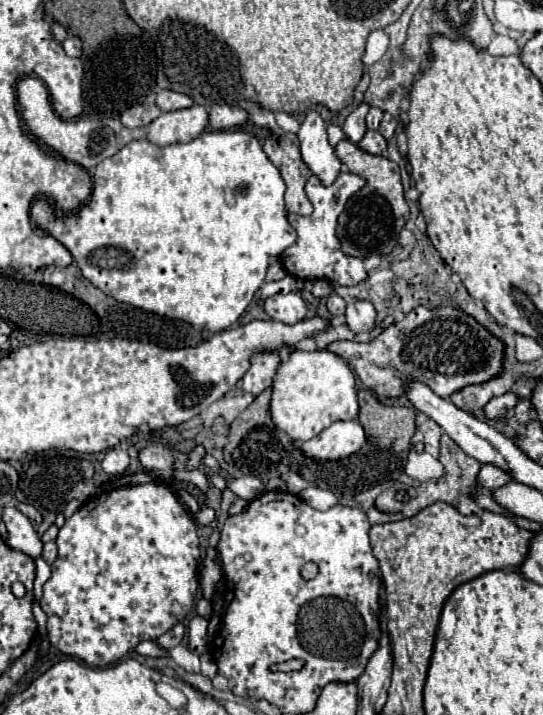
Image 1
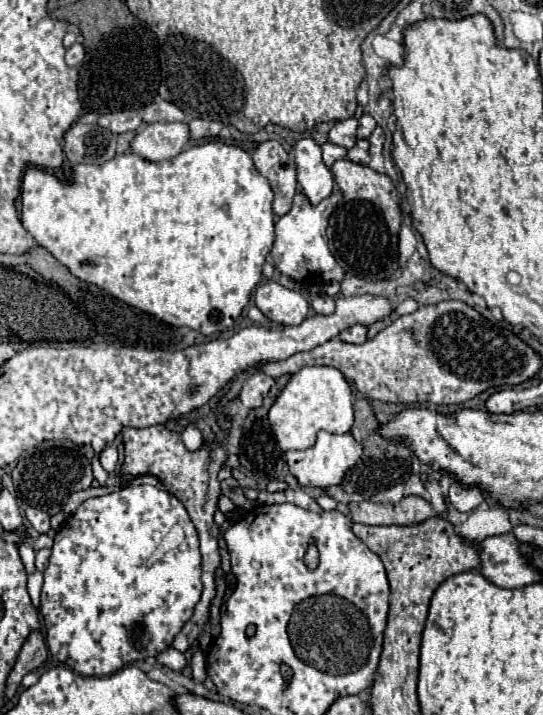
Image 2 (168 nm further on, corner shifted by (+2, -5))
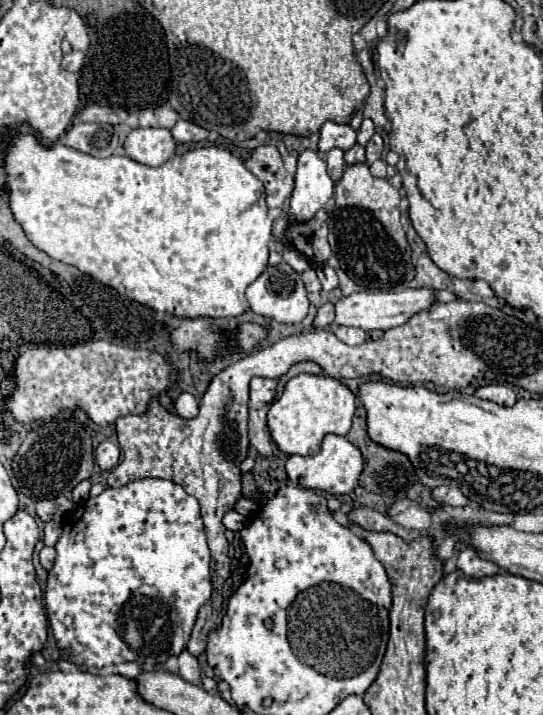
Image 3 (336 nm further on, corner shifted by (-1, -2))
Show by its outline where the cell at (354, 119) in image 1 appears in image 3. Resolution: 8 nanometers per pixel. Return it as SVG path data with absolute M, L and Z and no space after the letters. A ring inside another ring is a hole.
M325 121L321 125L321 137L319 137L319 155L325 155L327 151L339 147L341 151L347 151L355 145L355 131L349 125Z

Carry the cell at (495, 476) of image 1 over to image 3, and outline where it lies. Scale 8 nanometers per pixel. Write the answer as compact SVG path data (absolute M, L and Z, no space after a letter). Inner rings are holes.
M435 487L431 489L431 497L437 503L445 503L445 505L467 505L467 497L463 497L463 493L459 493L459 489L455 487Z

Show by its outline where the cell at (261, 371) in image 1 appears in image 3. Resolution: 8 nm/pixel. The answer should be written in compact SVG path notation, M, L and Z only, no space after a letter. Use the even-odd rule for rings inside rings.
M253 377L251 379L251 393L249 393L249 407L251 409L261 409L261 407L267 407L269 403L273 403L275 389L277 389L275 379Z

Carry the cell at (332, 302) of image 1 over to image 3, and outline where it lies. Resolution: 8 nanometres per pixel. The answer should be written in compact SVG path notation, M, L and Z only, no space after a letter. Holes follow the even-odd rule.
M323 303L313 319L313 327L315 329L329 329L333 325L333 319L335 319L335 307L333 303Z

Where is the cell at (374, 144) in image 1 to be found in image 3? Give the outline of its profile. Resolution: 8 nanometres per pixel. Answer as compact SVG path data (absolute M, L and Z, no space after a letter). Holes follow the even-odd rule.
M353 145L349 151L345 151L345 163L355 165L355 163L365 163L365 147Z

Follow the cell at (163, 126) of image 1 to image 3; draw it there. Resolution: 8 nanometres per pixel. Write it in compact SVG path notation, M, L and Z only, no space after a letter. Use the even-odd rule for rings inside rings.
M133 129L125 143L125 155L141 165L159 167L175 153L175 141L169 129Z

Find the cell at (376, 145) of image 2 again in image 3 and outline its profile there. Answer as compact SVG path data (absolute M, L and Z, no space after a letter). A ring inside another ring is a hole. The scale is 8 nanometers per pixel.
M379 133L373 135L373 139L367 143L365 151L367 151L367 165L371 165L373 161L377 161L377 159L381 157L381 151L383 151L383 139L381 139Z

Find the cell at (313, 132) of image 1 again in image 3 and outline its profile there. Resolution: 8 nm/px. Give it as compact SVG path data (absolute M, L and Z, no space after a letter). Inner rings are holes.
M303 151L297 159L295 187L289 199L289 221L305 223L315 217L333 197L333 181L325 161L315 151Z

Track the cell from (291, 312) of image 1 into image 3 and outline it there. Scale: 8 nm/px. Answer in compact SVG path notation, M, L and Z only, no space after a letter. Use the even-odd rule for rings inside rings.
M287 263L267 265L267 269L247 287L245 295L253 313L263 315L267 319L275 319L279 323L301 323L309 313L309 299L301 275L293 271Z

